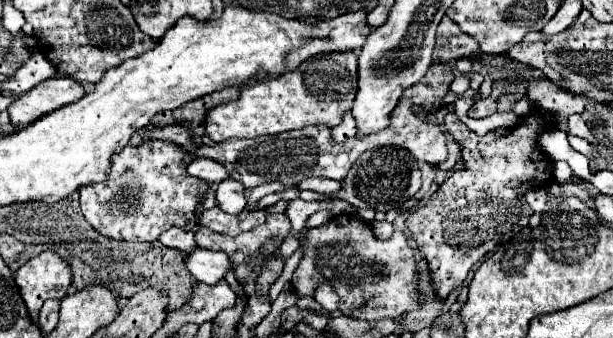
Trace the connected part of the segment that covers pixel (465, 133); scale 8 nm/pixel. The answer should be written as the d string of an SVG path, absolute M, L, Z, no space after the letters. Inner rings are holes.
M447 112L443 126L461 146L465 168L453 172L453 176L447 178L427 202L413 208L405 220L405 226L411 230L411 236L419 246L419 254L427 260L431 286L439 300L447 298L457 286L461 286L471 266L499 246L519 222L525 194L543 186L533 164L547 164L547 182L553 178L553 160L541 150L537 140L543 130L553 126L553 120L529 118L525 122L525 116L521 116L519 124L505 134L493 130L479 136L471 132L455 113ZM485 140L495 144L485 144Z

